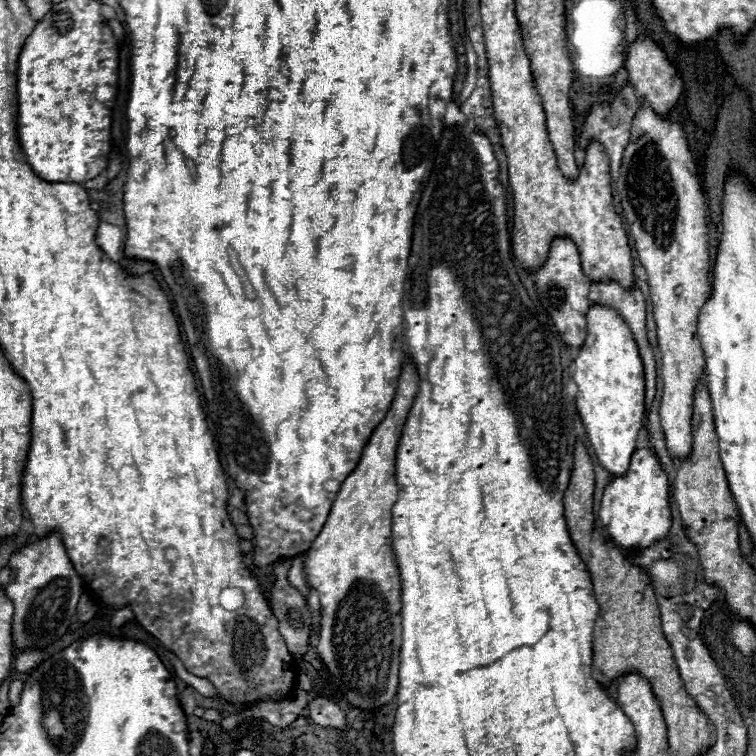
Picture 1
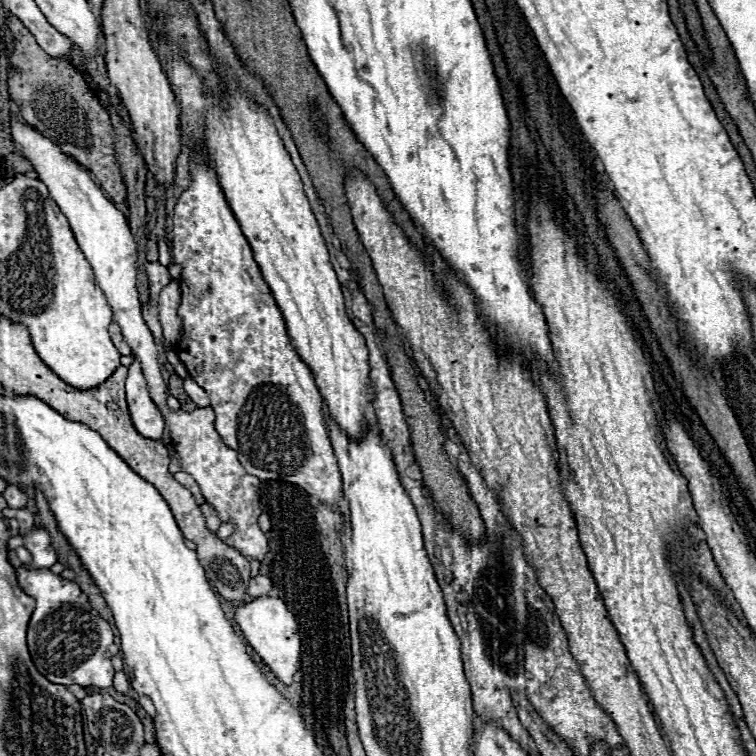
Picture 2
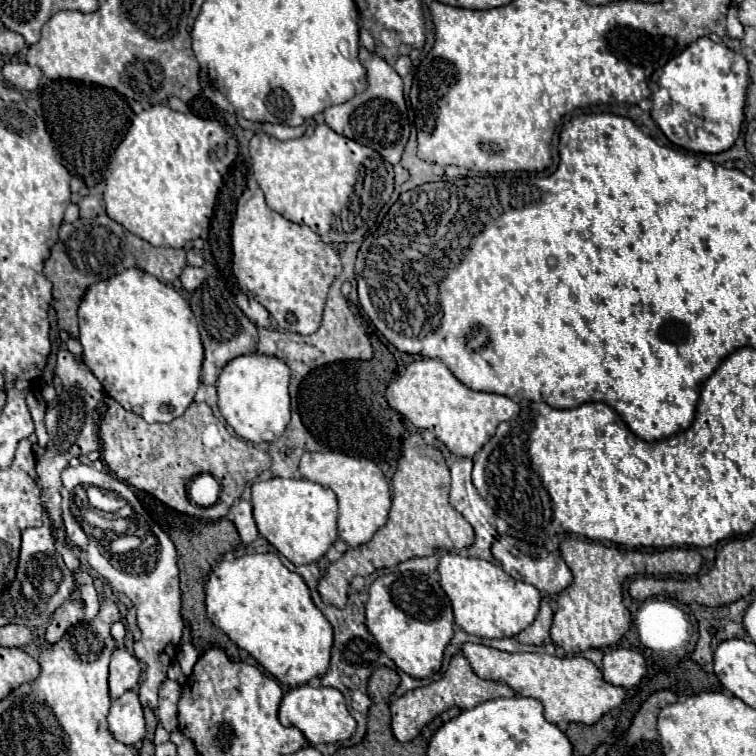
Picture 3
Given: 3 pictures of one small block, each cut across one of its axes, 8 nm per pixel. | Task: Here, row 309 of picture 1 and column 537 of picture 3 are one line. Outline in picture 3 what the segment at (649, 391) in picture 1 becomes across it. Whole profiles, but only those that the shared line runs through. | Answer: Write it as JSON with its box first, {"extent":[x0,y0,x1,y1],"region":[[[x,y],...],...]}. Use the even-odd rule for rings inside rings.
{"extent":[516,600,552,646],"region":[[[546,600],[540,602],[540,610],[538,610],[538,616],[536,620],[524,628],[516,638],[518,642],[522,644],[534,644],[534,646],[542,646],[542,644],[548,644],[550,642],[550,626],[552,626],[552,608]]]}

